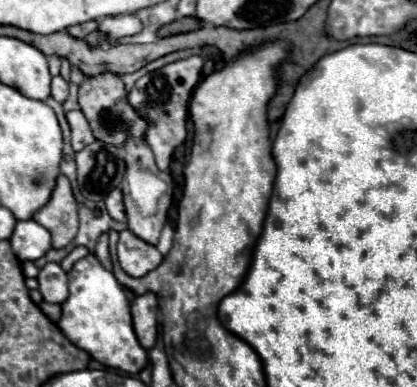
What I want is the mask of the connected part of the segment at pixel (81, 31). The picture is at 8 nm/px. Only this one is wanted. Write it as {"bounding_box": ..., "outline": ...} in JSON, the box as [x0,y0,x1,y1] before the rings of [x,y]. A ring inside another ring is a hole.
{"bounding_box":[66,21,98,39],"outline":[[[88,21],[88,23],[80,23],[80,25],[74,25],[74,27],[68,27],[66,33],[76,37],[76,39],[84,39],[88,33],[96,31],[96,27],[98,27],[98,21]]]}

